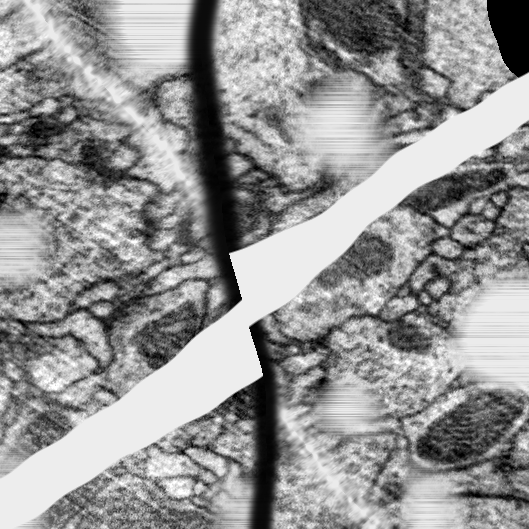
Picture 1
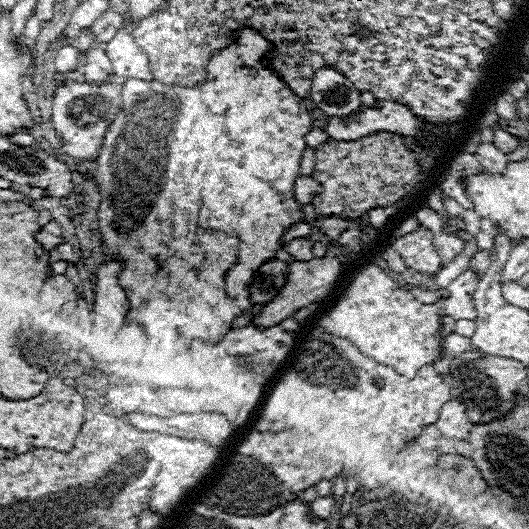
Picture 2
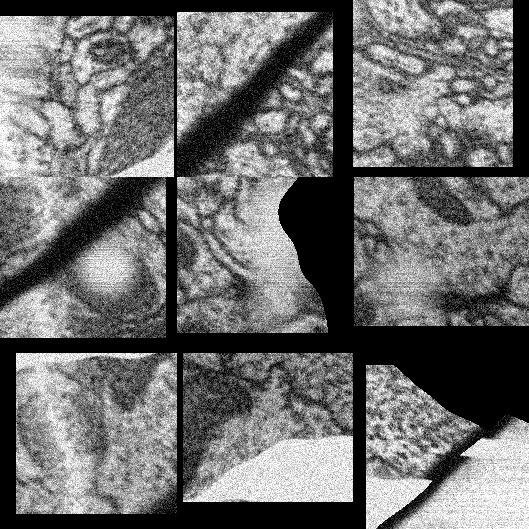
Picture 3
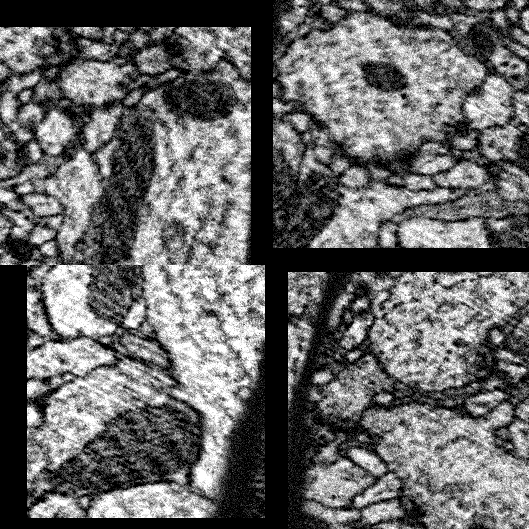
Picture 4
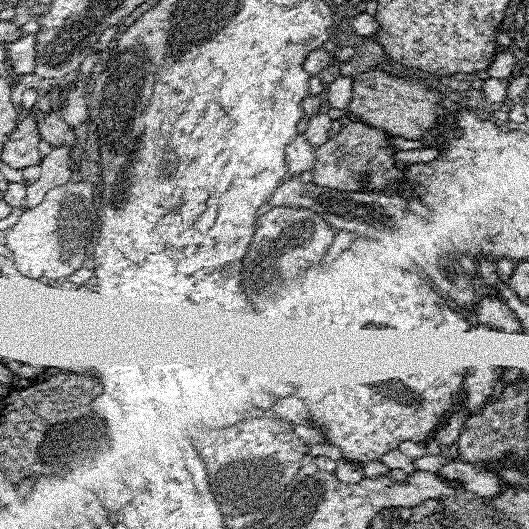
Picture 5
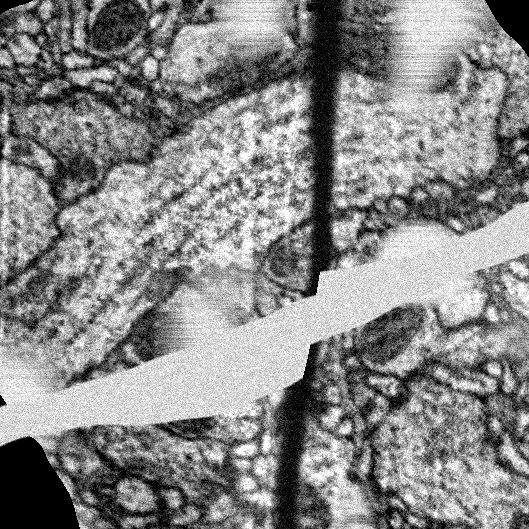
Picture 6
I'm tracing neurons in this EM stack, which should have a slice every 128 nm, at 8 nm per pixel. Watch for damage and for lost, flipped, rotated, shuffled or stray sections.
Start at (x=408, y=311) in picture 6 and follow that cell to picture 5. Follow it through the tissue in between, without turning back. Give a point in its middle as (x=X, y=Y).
(x=358, y=159)

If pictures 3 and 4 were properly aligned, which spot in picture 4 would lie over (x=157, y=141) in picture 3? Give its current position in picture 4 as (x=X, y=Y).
(x=148, y=180)

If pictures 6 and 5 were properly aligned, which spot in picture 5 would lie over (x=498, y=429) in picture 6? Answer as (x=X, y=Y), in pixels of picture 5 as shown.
(x=507, y=133)

